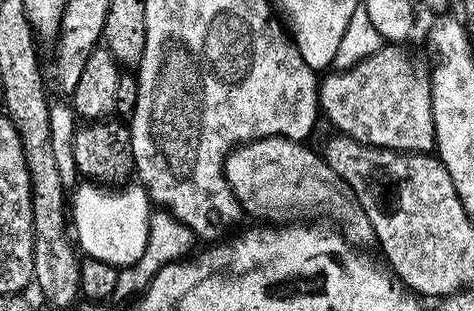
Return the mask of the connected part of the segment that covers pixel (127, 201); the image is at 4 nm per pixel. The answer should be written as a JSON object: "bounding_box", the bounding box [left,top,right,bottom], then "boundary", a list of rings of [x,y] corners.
{"bounding_box":[70,182,152,270],"boundary":[[[82,182],[77,188],[75,194],[73,191],[70,208],[72,236],[77,247],[83,253],[86,251],[85,255],[89,259],[108,262],[119,270],[136,263],[140,254],[144,254],[144,246],[148,246],[148,226],[152,211],[152,201],[142,185],[130,182],[125,186],[114,187]]]}

